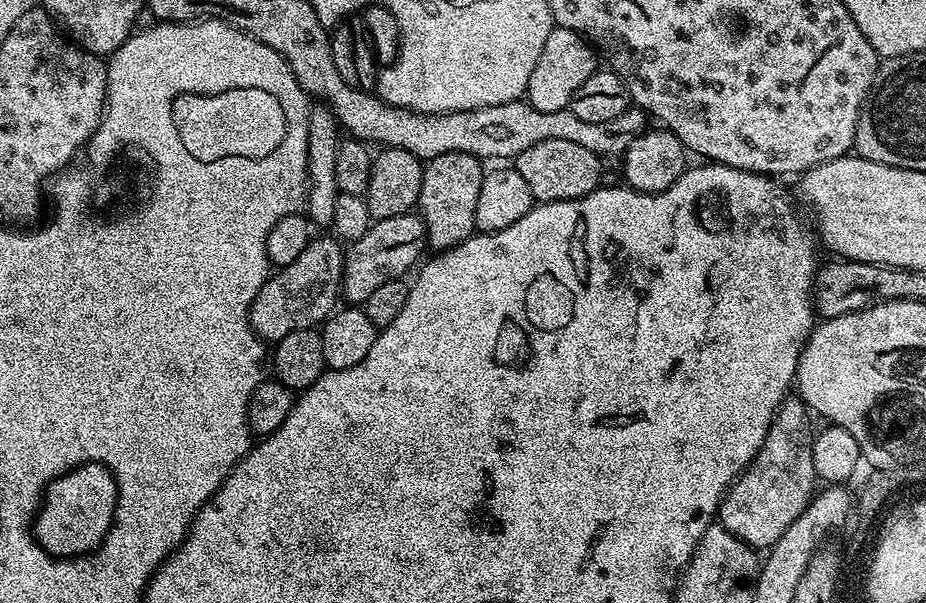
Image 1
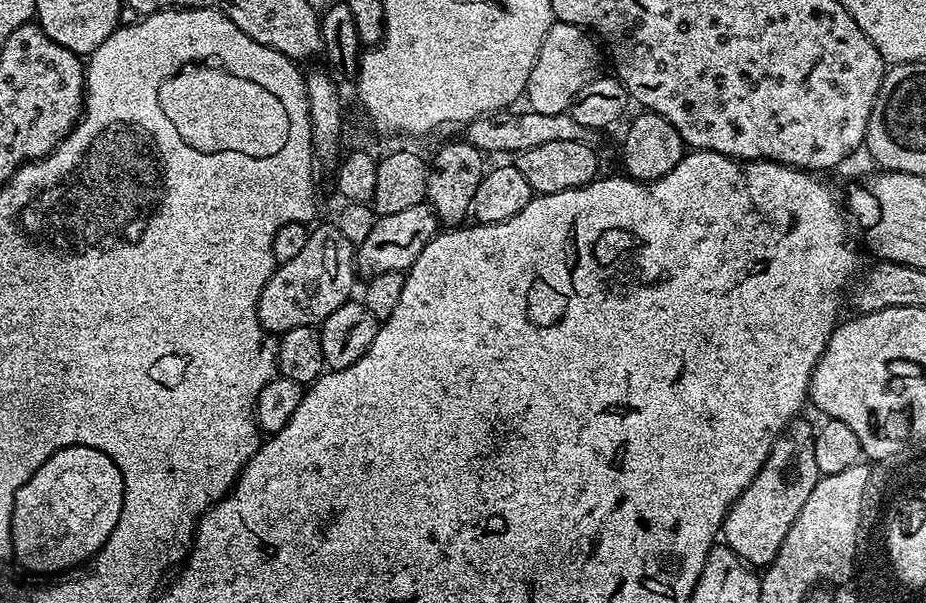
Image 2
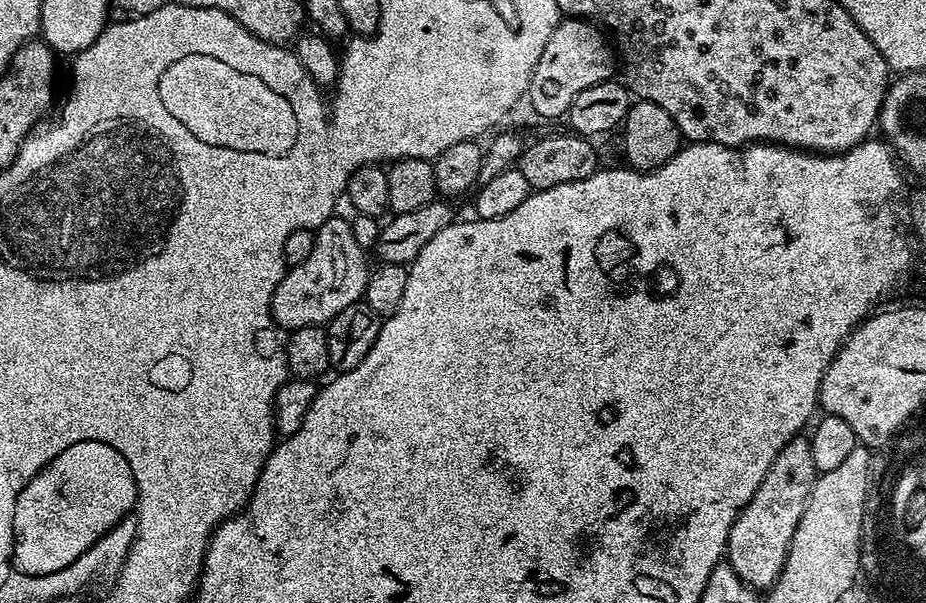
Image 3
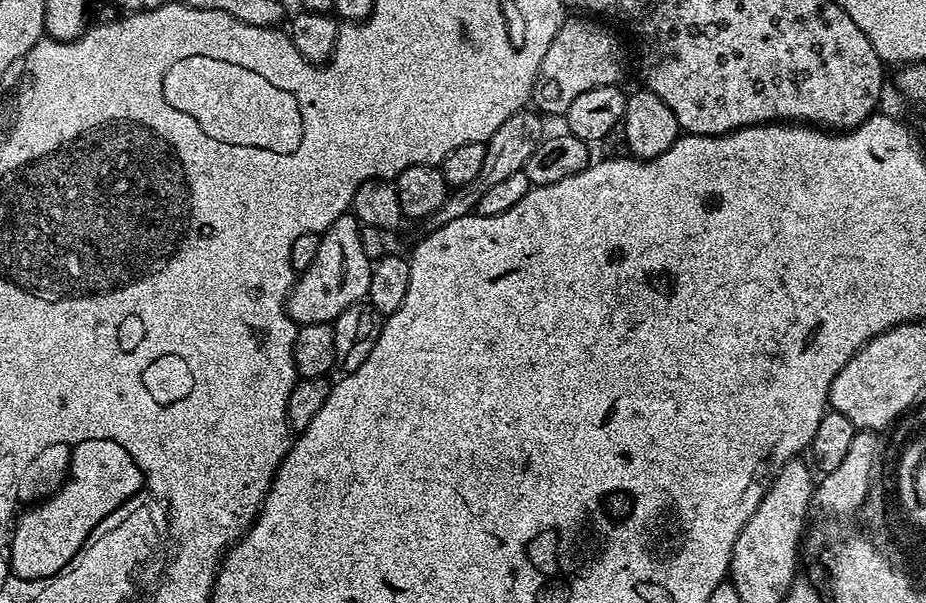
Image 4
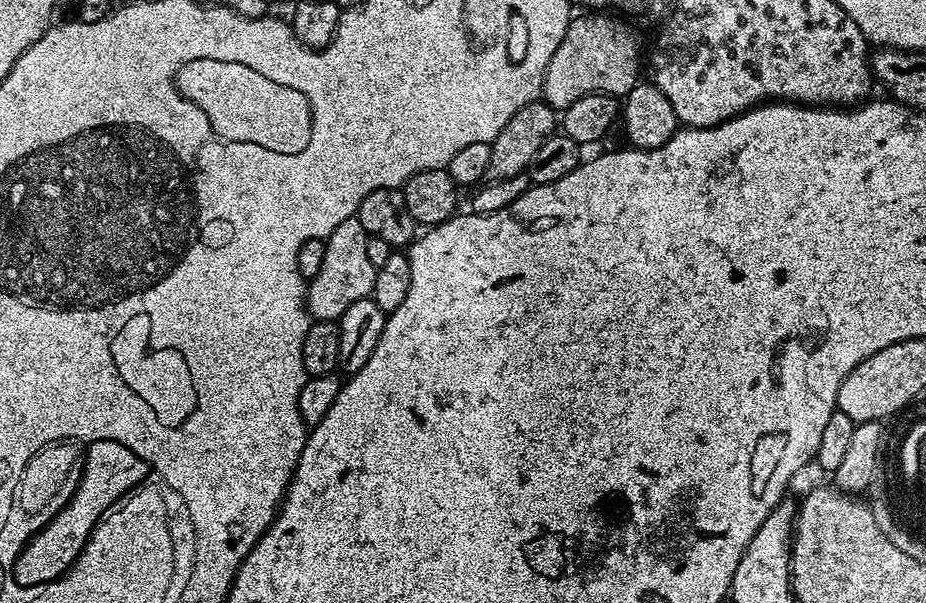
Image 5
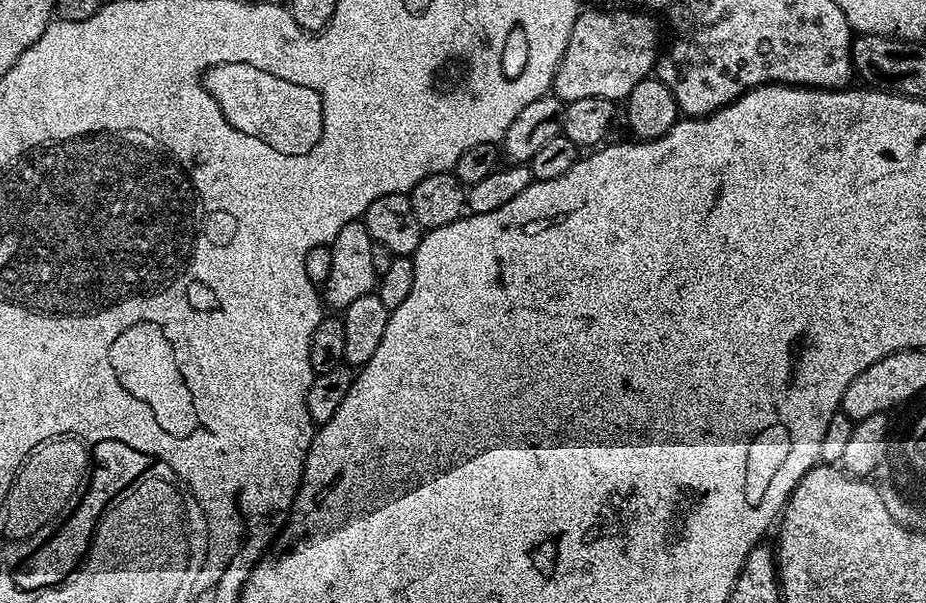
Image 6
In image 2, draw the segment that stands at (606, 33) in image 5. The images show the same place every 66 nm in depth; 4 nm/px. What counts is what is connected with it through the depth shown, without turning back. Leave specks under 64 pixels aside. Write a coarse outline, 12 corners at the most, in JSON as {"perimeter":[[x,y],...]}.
{"perimeter":[[585,29],[546,30],[526,100],[568,112],[601,75],[601,45]]}

